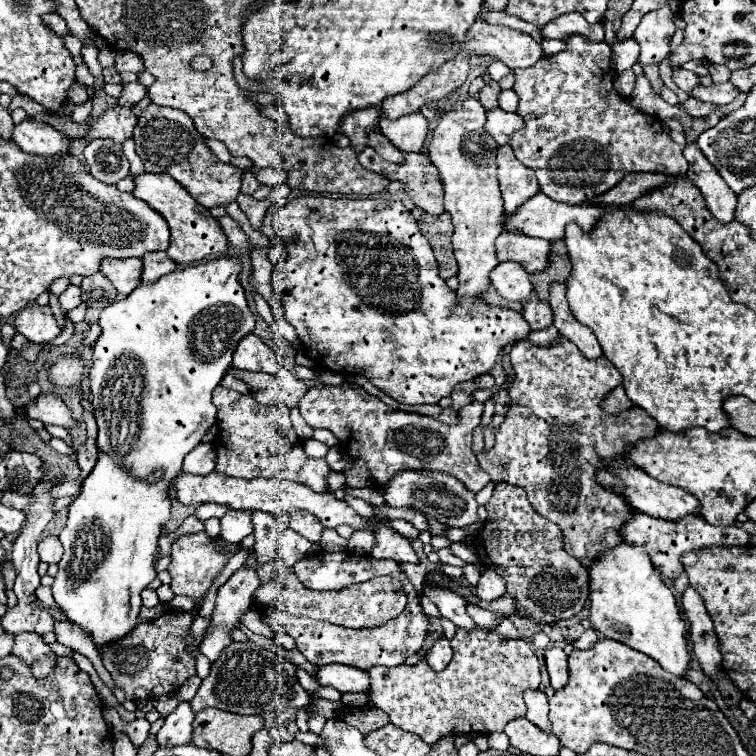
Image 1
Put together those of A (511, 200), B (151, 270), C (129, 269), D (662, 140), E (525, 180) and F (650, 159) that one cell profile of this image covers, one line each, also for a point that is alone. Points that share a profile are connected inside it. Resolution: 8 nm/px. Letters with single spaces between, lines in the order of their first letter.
A E
B
C
D F

